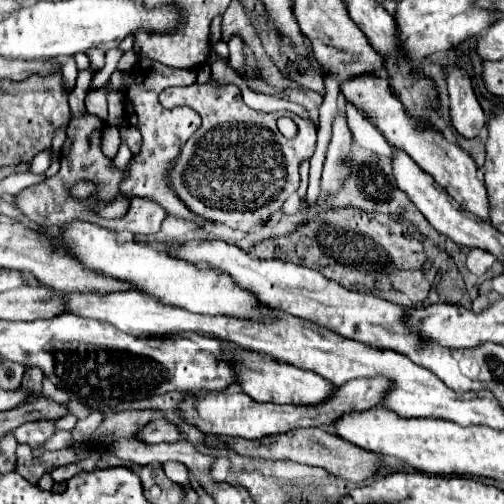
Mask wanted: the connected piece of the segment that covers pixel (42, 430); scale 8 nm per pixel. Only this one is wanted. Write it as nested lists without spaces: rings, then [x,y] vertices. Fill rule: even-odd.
[[[40,420],[40,422],[34,422],[34,424],[18,426],[16,436],[18,436],[20,442],[26,442],[32,450],[38,450],[54,434],[54,430],[56,430],[56,422]]]

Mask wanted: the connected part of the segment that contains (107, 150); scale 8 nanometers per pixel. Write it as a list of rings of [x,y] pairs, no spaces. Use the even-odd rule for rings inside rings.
[[[106,124],[106,128],[104,128],[104,138],[102,138],[102,152],[104,152],[108,158],[112,158],[112,156],[118,152],[118,146],[120,146],[118,128]]]

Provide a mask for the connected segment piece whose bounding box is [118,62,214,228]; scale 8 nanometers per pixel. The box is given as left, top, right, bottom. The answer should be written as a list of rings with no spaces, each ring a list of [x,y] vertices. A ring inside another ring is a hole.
[[[154,62],[152,68],[144,74],[144,80],[126,90],[126,102],[124,104],[130,104],[130,108],[128,108],[130,118],[136,114],[136,126],[142,134],[142,146],[140,146],[140,152],[132,156],[132,160],[126,168],[126,176],[124,176],[124,180],[120,182],[118,188],[120,188],[122,196],[128,196],[128,198],[138,196],[138,198],[154,200],[154,202],[162,204],[162,208],[166,208],[168,216],[182,218],[182,220],[194,222],[198,228],[204,228],[204,226],[214,226],[214,222],[208,222],[206,218],[200,218],[198,214],[190,212],[190,208],[186,208],[186,204],[182,204],[182,200],[178,200],[178,194],[166,182],[168,172],[170,172],[174,160],[178,158],[182,146],[200,128],[200,116],[198,116],[198,112],[194,112],[190,108],[166,110],[158,102],[158,94],[164,88],[168,88],[168,86],[190,86],[194,82],[196,82],[196,70],[170,68],[166,64]]]

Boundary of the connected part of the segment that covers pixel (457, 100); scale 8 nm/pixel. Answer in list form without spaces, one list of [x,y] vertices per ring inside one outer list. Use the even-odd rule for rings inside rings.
[[[458,66],[446,68],[448,94],[450,94],[450,118],[452,126],[466,138],[474,138],[486,124],[482,106],[474,94],[472,78]]]

